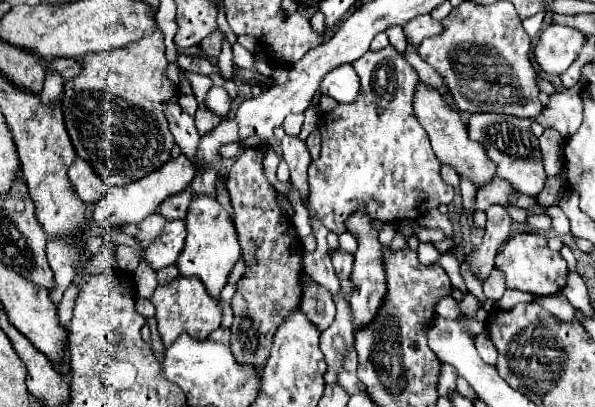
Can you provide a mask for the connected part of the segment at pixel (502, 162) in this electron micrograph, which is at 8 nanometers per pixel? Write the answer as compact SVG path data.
M473 113L467 121L469 137L473 141L479 141L491 161L497 165L497 177L511 181L519 193L525 195L539 195L543 191L543 185L547 181L547 173L543 167L543 157L539 149L539 139L531 133L531 121L513 117L513 115L497 115L497 113Z

